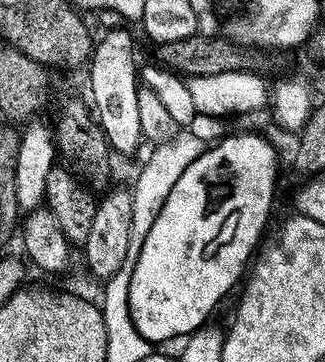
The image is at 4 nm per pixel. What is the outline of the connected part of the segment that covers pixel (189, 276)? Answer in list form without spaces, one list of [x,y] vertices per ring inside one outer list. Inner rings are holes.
[[[239,133],[236,137],[227,135],[215,141],[210,147],[204,148],[200,157],[193,159],[193,163],[189,163],[189,167],[185,167],[181,179],[177,179],[177,183],[173,183],[173,191],[169,191],[169,199],[165,199],[165,207],[161,207],[161,215],[157,215],[157,223],[153,223],[153,227],[149,227],[149,235],[145,235],[145,243],[139,252],[129,287],[131,318],[137,331],[147,341],[160,343],[165,339],[172,339],[175,335],[192,334],[195,330],[204,328],[208,324],[207,316],[218,307],[219,300],[234,287],[239,276],[241,276],[240,279],[244,276],[245,270],[256,252],[255,244],[258,243],[259,236],[262,235],[263,228],[267,225],[267,216],[271,213],[271,200],[275,197],[275,168],[278,165],[279,161],[275,158],[275,149],[265,138],[258,137],[255,133]]]

